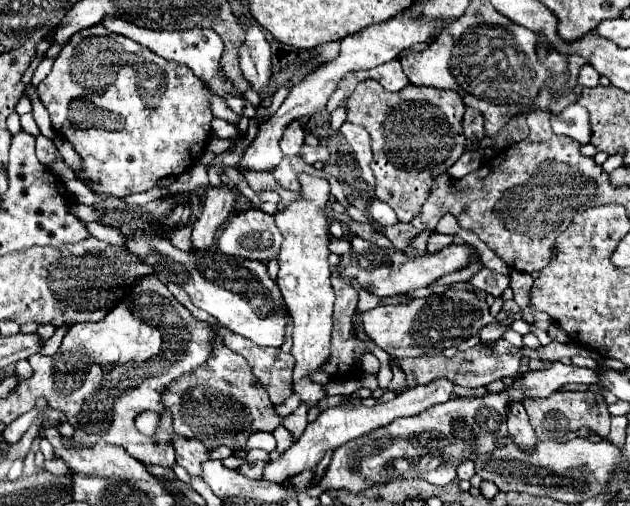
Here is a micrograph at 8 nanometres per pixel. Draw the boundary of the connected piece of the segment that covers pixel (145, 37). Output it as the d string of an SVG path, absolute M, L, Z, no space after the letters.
M105 18L105 22L101 22L105 26L105 30L113 32L113 34L121 34L121 36L127 36L135 42L139 42L141 46L149 48L151 52L155 52L157 56L163 56L167 60L175 60L179 64L185 64L189 66L195 76L199 80L203 80L205 84L211 86L211 90L217 94L217 96L223 96L223 92L231 92L231 94L237 94L241 96L241 92L237 92L221 74L221 68L219 68L219 58L223 54L223 42L219 38L217 32L213 30L201 30L201 28L193 28L193 30L149 30L149 28L141 28L141 26L135 26L133 22L125 22L123 18Z

